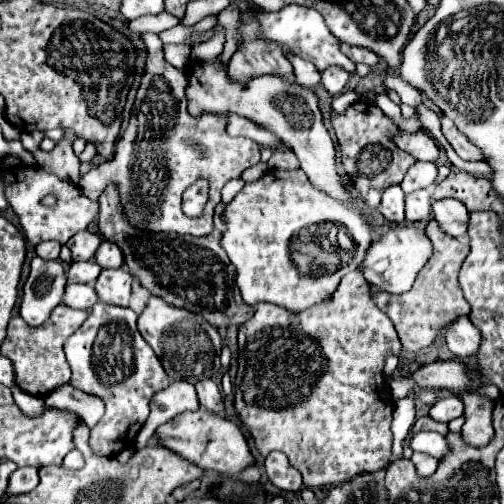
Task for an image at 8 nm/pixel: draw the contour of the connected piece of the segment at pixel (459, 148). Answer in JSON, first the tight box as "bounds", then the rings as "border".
{"bounds":[440,112,486,160],"border":[[[440,112],[440,120],[442,120],[442,132],[444,132],[446,140],[452,144],[452,148],[456,150],[456,154],[458,154],[460,158],[464,158],[464,160],[484,160],[484,158],[486,158],[486,156],[482,154],[482,150],[480,150],[476,144],[472,144],[472,142],[456,128],[456,124],[452,122],[452,118],[448,118],[446,114]]]}

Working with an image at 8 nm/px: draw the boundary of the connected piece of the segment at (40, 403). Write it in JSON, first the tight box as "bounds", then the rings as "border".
{"bounds":[12,386,44,416],"border":[[[12,386],[12,396],[14,396],[14,402],[20,406],[20,410],[28,416],[36,416],[44,408],[44,400],[40,396],[32,396],[24,390],[20,390],[18,386]]]}

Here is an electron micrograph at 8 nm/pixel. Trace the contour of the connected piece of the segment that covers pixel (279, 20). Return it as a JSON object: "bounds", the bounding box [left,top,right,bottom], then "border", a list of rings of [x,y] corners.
{"bounds":[258,4,356,74],"border":[[[290,4],[280,12],[258,12],[258,20],[260,20],[262,34],[268,40],[274,40],[276,44],[280,44],[284,52],[294,52],[300,58],[312,62],[320,72],[324,72],[330,66],[342,66],[350,74],[356,74],[356,64],[340,52],[340,42],[332,36],[332,32],[328,32],[328,26],[324,24],[324,18],[320,16],[320,12],[298,4]]]}

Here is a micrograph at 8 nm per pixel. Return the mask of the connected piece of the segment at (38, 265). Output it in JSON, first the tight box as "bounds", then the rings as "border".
{"bounds":[20,256,66,326],"border":[[[38,256],[32,258],[30,274],[24,284],[24,296],[20,302],[20,316],[30,326],[44,324],[58,302],[62,302],[64,286],[66,274],[62,264],[56,260],[48,262]]]}

